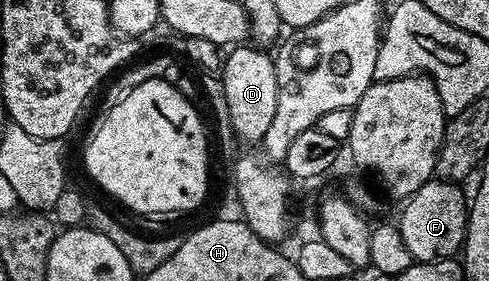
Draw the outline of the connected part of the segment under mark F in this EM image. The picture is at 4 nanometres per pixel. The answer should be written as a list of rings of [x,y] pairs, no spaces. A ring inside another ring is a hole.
[[[431,178],[416,193],[405,200],[402,220],[397,227],[408,247],[411,260],[420,263],[434,263],[438,259],[449,259],[463,250],[466,242],[466,221],[468,199],[462,196],[463,188],[456,183],[445,183],[443,179]]]

